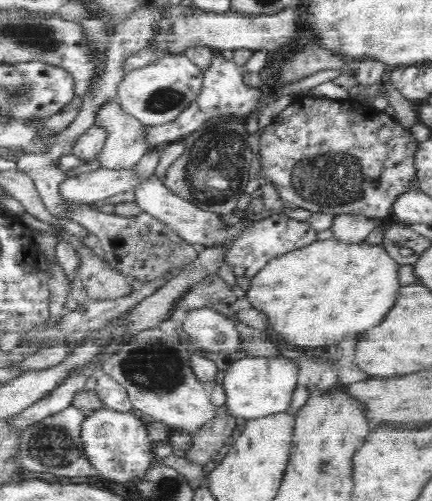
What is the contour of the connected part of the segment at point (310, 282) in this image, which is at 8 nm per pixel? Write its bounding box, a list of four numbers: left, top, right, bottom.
[246,236,403,346]

